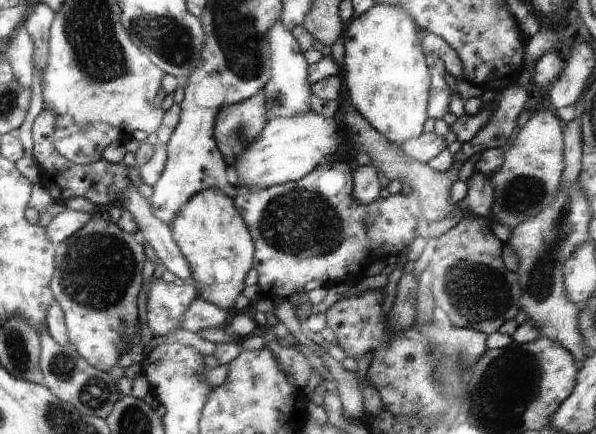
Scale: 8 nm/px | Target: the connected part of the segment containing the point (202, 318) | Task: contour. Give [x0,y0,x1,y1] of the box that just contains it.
[181,297,229,333]

